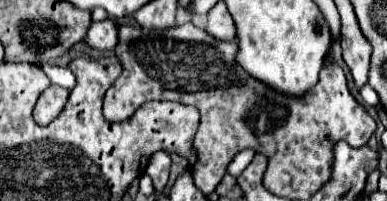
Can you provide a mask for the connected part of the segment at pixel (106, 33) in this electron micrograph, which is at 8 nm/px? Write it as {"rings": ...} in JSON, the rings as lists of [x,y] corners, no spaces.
{"rings":[[[113,20],[91,22],[89,32],[85,34],[85,44],[95,50],[111,50],[117,44],[117,24]]]}

